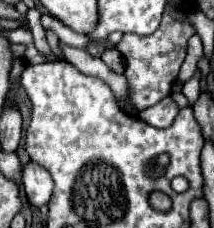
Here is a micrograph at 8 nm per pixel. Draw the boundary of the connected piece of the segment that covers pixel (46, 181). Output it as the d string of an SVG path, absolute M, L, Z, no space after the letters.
M30 162L22 170L22 182L24 182L24 190L26 190L26 198L28 198L30 206L42 208L48 204L48 200L52 196L54 182L46 168L34 166L34 162Z

